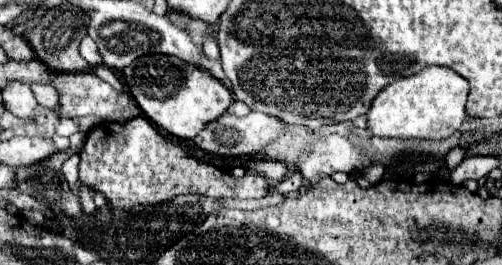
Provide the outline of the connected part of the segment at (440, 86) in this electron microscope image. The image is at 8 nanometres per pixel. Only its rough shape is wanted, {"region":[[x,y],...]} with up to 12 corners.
{"region":[[428,66],[378,92],[368,130],[444,140],[466,120],[468,84]]}

